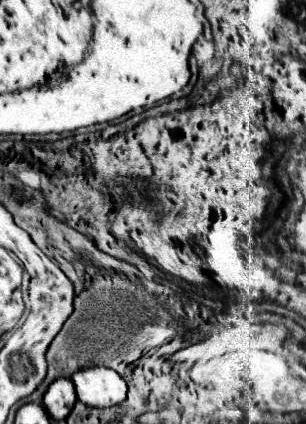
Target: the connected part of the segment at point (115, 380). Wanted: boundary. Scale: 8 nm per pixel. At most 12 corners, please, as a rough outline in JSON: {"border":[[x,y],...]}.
{"border":[[108,367],[72,375],[78,401],[112,407],[126,399],[124,379]]}

